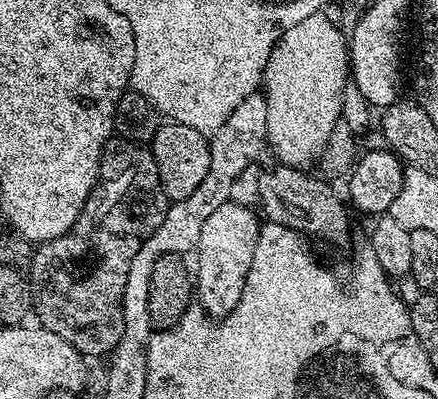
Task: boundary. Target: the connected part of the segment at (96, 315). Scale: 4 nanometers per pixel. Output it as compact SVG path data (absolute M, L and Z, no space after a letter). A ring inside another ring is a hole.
M110 138L101 154L101 168L97 174L97 184L89 195L81 216L71 225L65 235L40 244L33 252L33 261L27 268L27 278L33 284L33 311L40 326L59 333L63 341L80 351L82 356L108 356L113 346L123 337L123 289L127 289L127 269L131 269L131 260L155 229L163 221L169 200L163 193L159 181L159 169L155 157L148 146L133 143L130 139Z

